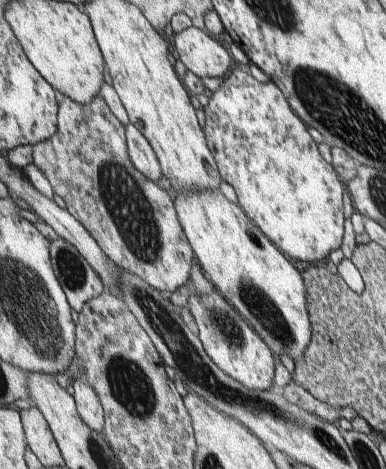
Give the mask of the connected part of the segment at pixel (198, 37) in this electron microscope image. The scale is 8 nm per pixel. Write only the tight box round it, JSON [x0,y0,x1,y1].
[173,25,233,79]

